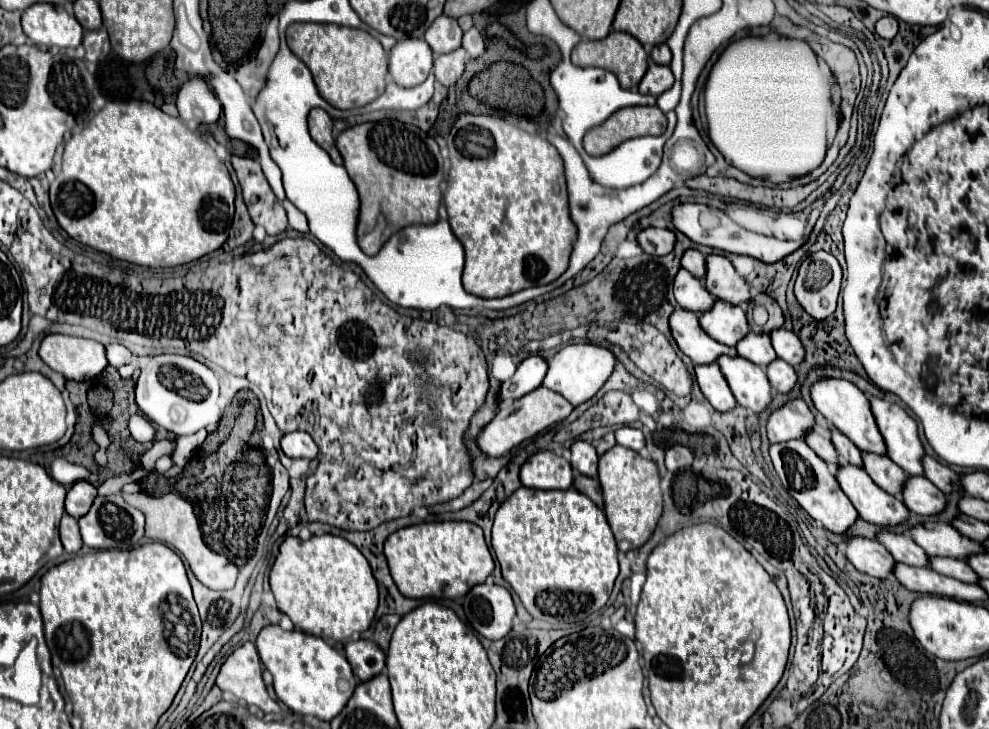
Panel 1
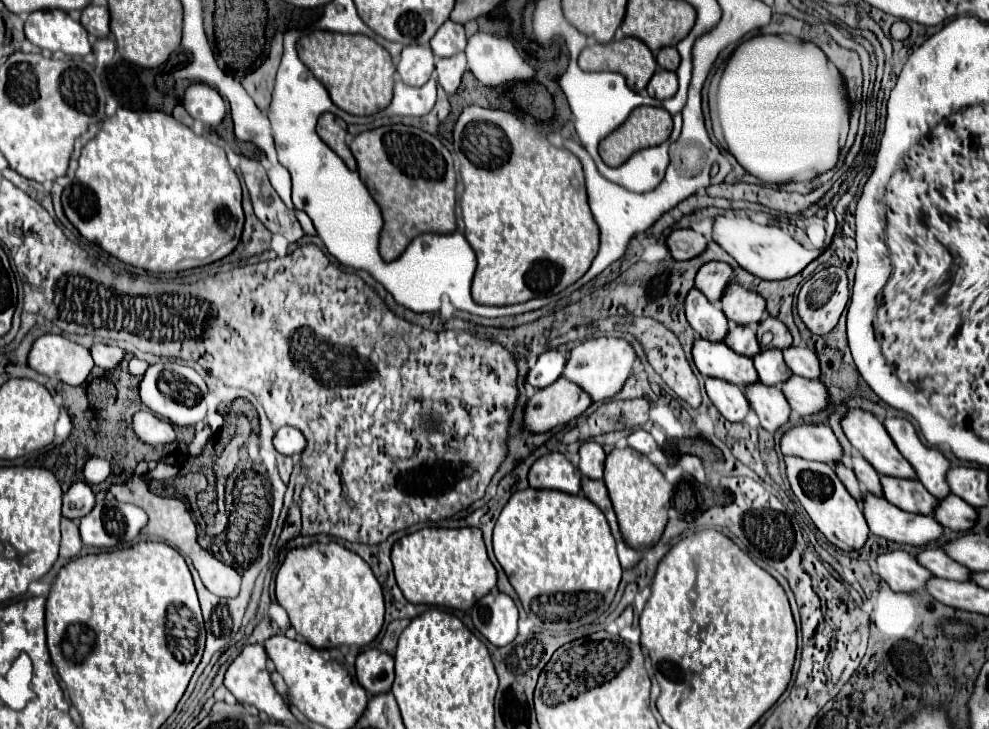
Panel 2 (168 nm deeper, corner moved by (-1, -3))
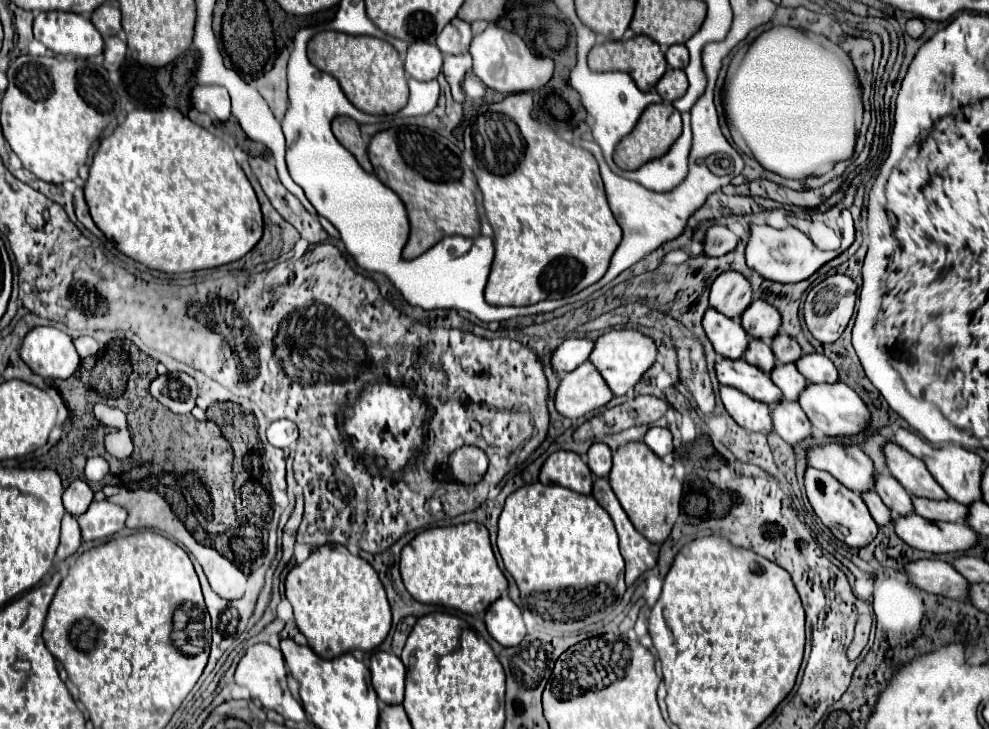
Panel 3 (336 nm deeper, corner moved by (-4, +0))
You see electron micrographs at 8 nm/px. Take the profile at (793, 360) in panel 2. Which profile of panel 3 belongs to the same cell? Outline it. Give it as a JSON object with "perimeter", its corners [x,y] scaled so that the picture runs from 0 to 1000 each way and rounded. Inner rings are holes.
{"perimeter":[[[831,484],[811,487],[805,495],[805,503],[819,525],[845,525],[847,523],[847,509],[843,498]]]}

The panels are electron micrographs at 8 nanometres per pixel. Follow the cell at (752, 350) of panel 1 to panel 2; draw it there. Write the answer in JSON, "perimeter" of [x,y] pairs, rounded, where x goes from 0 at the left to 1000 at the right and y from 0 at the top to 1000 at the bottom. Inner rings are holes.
{"perimeter":[[[771,480],[769,486],[765,486],[761,491],[761,497],[763,497],[763,508],[765,508],[769,524],[776,529],[788,529],[794,521],[798,521],[798,516],[802,513],[796,505],[792,486],[788,480]]]}

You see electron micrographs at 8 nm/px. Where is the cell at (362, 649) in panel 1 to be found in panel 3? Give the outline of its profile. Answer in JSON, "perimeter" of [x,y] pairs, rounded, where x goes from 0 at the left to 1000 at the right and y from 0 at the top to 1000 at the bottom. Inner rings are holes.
{"perimeter":[[[380,893],[374,901],[374,926],[380,953],[388,964],[406,964],[408,959],[408,926],[411,918],[398,896]]]}

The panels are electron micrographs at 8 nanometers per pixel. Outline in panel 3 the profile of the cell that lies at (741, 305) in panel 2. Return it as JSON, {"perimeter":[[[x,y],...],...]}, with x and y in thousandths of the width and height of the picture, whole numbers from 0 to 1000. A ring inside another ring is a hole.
{"perimeter":[[[762,410],[748,432],[752,454],[762,465],[781,465],[789,449],[789,429],[772,410]]]}

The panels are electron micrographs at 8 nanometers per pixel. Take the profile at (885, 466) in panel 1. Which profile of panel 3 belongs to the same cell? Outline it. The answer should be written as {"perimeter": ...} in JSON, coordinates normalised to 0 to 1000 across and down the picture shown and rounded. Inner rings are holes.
{"perimeter":[[[922,679],[922,693],[924,704],[938,715],[975,715],[979,698],[977,693],[971,693],[969,687],[957,684],[957,687],[944,687],[936,682],[926,682]]]}

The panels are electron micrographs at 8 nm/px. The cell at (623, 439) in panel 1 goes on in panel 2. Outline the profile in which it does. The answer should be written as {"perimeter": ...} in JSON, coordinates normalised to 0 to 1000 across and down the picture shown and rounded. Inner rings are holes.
{"perimeter":[[[642,590],[640,595],[636,595],[636,598],[634,598],[634,609],[636,609],[638,615],[642,615],[644,620],[648,620],[648,623],[656,623],[656,620],[664,617],[664,606],[662,606],[660,598],[658,598],[656,593],[652,593],[652,590]]]}

